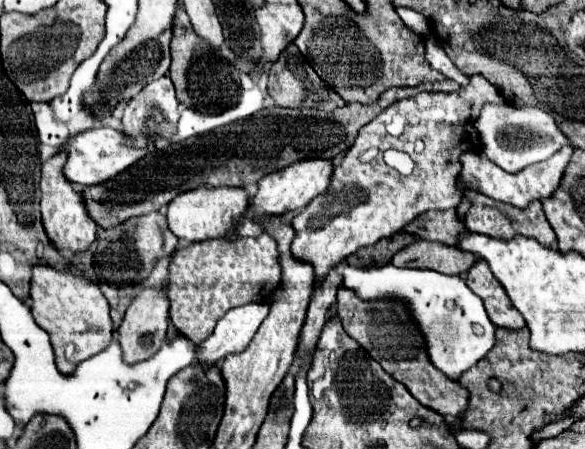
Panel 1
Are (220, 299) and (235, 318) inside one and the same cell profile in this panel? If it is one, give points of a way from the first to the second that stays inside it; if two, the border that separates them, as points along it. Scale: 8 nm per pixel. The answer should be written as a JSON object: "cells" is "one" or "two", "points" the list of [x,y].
{"cells":"two","points":[[197,346],[210,337],[218,321],[230,309],[244,306],[248,303],[268,303]]}

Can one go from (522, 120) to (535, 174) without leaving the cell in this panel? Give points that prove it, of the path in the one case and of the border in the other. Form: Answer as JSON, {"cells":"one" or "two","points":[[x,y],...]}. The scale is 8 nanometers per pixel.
{"cells":"two","points":[[482,151],[498,167],[514,174],[534,163],[546,161],[557,150],[561,150],[563,146],[572,146]]}

